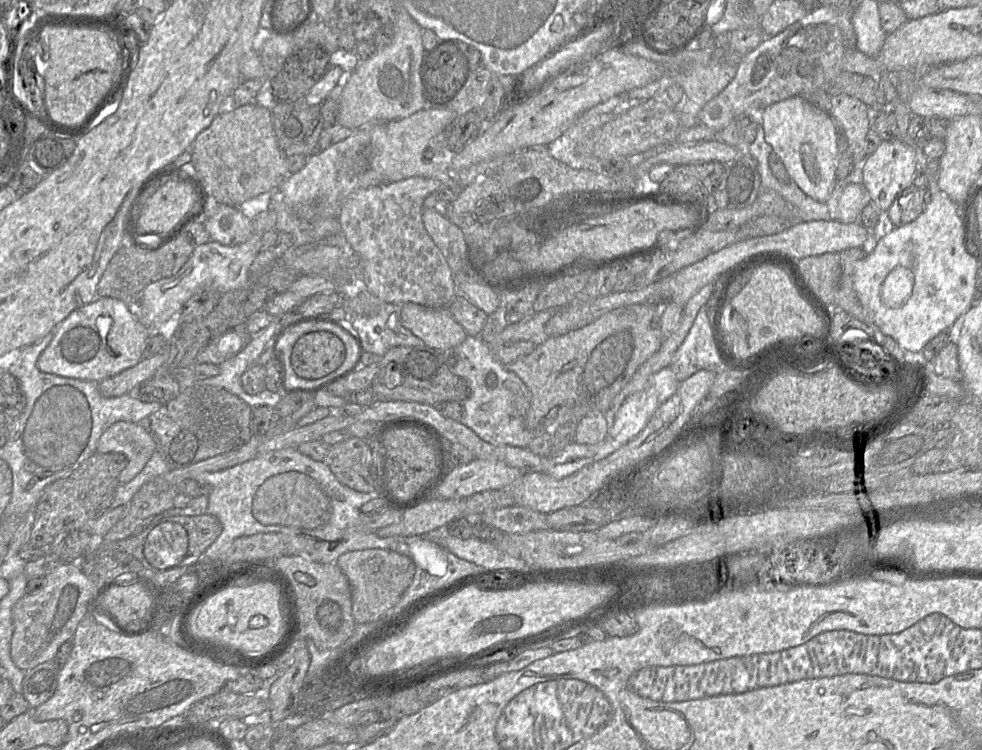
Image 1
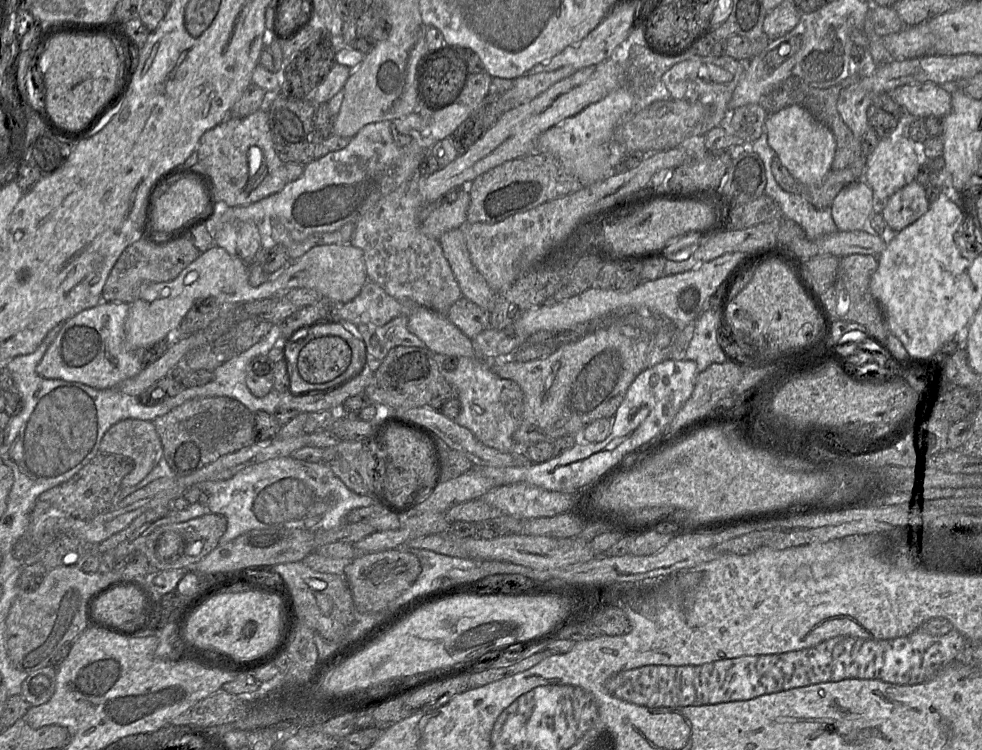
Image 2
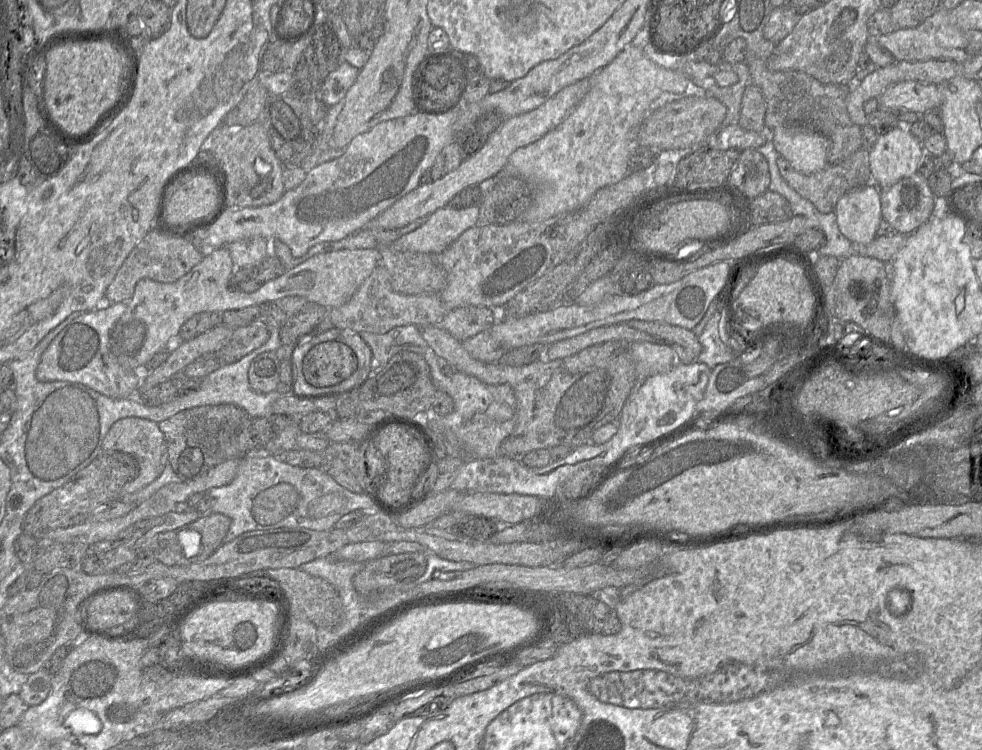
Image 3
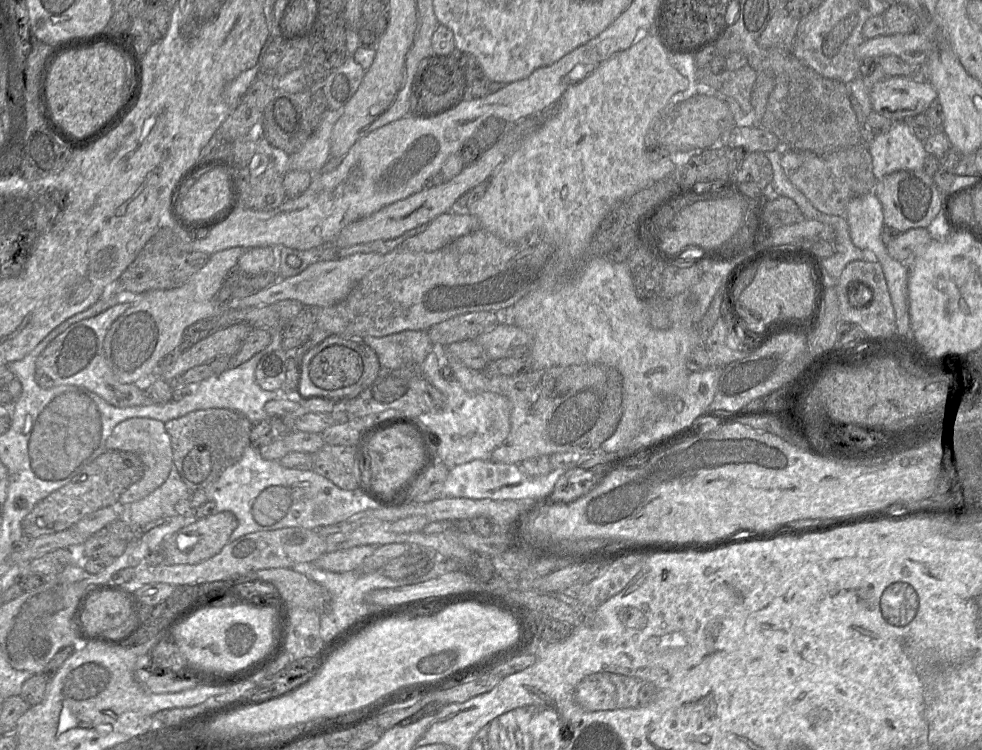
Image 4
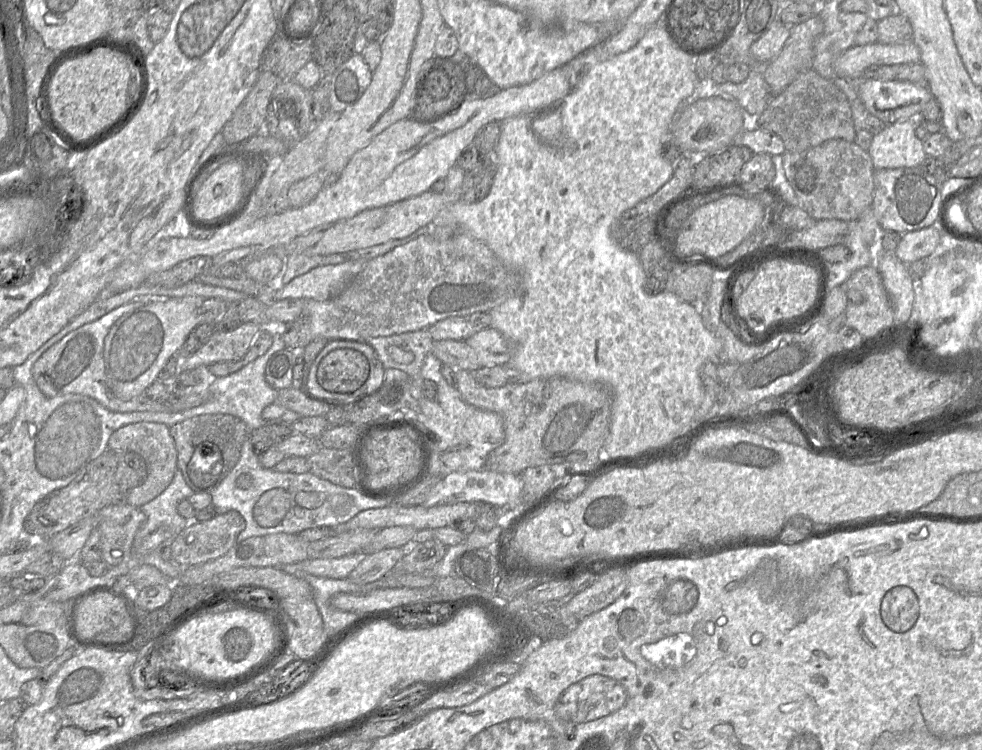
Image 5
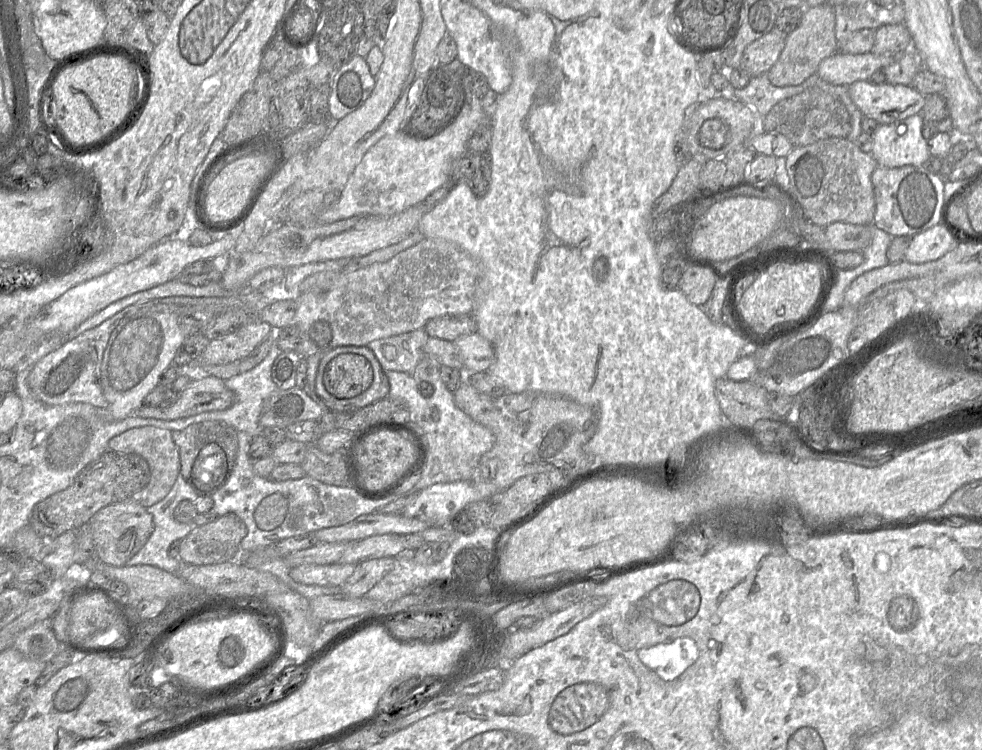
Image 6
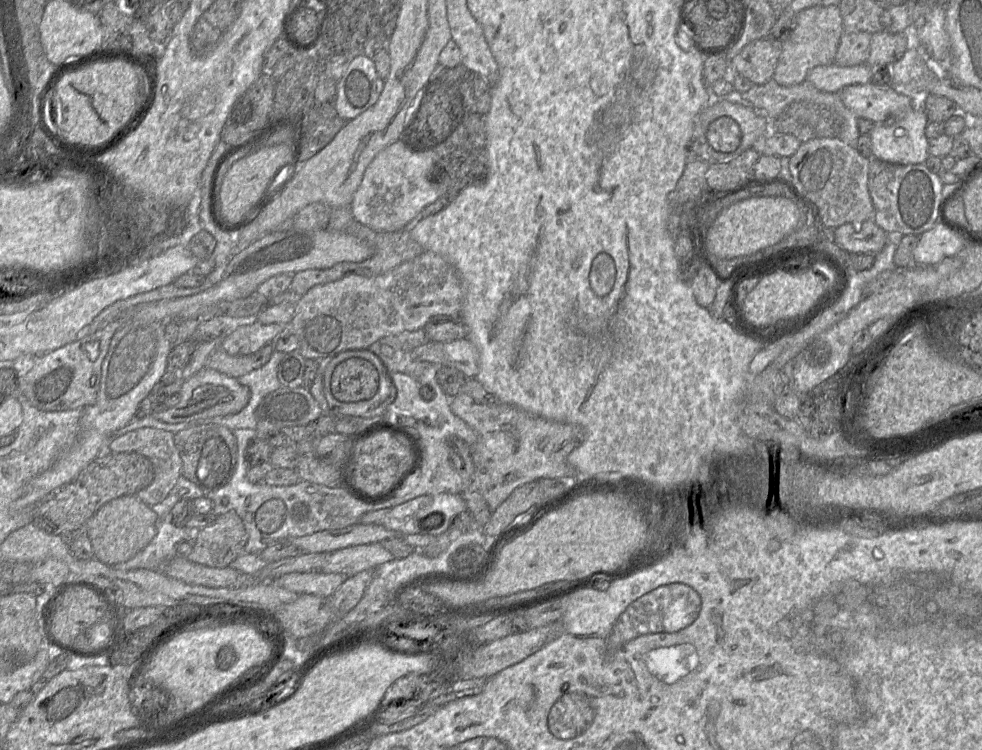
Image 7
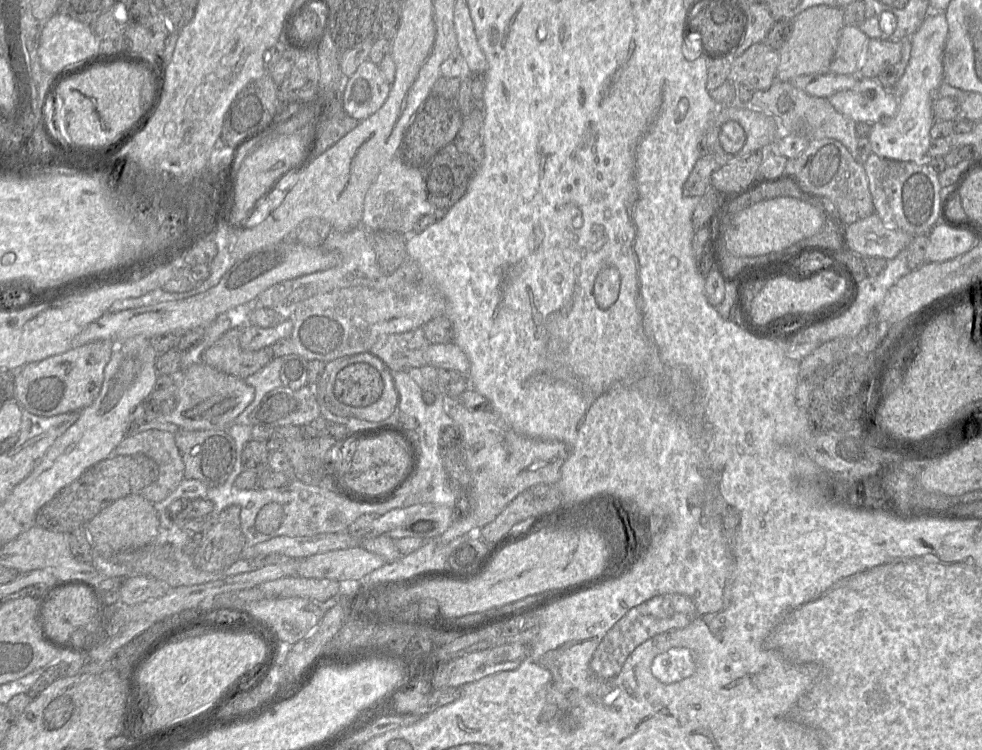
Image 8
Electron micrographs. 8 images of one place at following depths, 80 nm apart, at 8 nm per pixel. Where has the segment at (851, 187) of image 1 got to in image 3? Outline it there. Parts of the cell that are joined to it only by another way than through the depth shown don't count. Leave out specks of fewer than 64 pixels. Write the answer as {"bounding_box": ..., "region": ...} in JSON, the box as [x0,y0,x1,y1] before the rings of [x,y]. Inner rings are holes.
{"bounding_box":[834,183,882,244],"region":[[[869,183],[847,192],[838,200],[834,212],[839,230],[852,244],[869,244],[877,236],[882,219],[879,187]]]}

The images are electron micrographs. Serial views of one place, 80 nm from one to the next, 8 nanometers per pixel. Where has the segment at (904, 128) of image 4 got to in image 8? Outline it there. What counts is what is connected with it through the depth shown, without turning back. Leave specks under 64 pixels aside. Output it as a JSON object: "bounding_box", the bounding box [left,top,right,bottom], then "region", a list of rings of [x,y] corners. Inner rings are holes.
{"bounding_box":[869,12,948,162],"region":[[[931,12],[910,37],[911,54],[903,76],[894,92],[899,100],[896,115],[890,124],[873,124],[869,135],[872,153],[893,161],[925,162],[931,142],[930,129],[935,122],[932,102],[943,82],[943,54],[948,36],[948,23],[943,12]]]}

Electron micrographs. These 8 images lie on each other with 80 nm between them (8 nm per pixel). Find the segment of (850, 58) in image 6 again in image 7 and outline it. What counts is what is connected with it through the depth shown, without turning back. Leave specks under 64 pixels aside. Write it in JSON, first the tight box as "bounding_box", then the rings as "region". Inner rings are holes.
{"bounding_box":[806,63,874,93],"region":[[[832,63],[810,70],[806,81],[811,82],[823,92],[839,93],[846,86],[870,83],[873,74],[874,69],[867,63],[850,67],[842,67]]]}

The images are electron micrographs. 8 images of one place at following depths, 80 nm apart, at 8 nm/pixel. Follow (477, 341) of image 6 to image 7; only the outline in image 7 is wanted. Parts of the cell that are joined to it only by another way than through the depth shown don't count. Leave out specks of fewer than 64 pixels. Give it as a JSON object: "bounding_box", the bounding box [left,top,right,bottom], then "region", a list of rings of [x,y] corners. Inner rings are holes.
{"bounding_box":[444,338,480,379],"region":[[[467,338],[444,343],[446,364],[462,372],[468,379],[475,378],[480,370],[479,353]]]}

